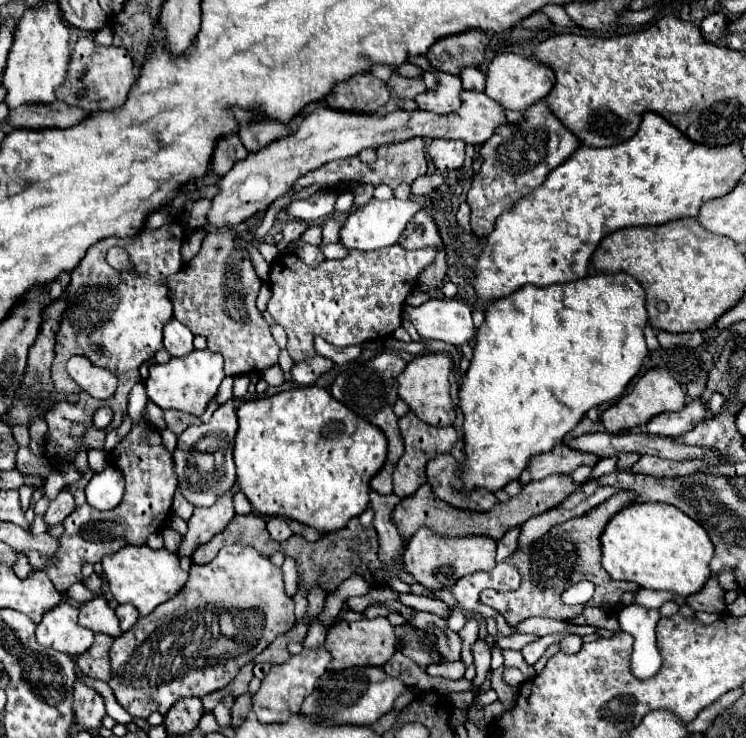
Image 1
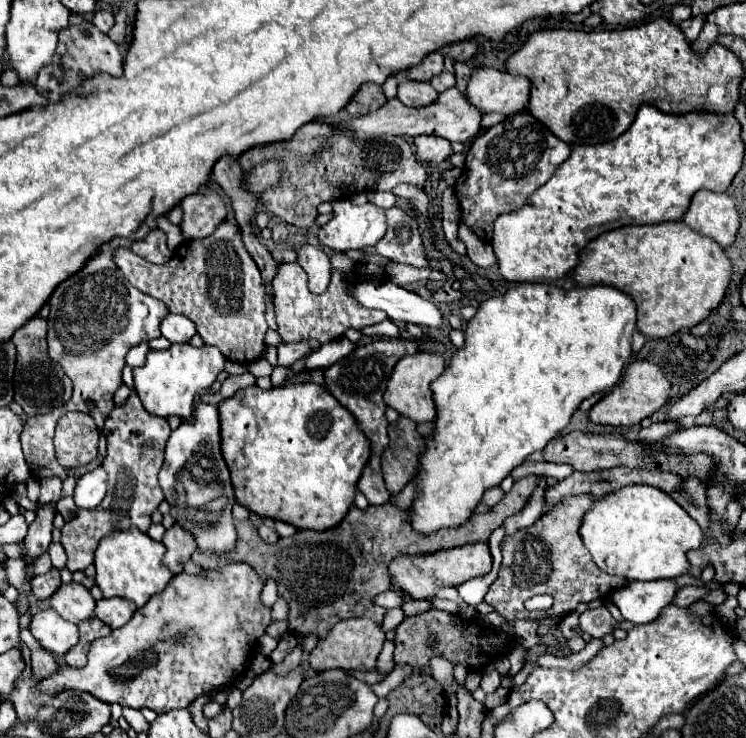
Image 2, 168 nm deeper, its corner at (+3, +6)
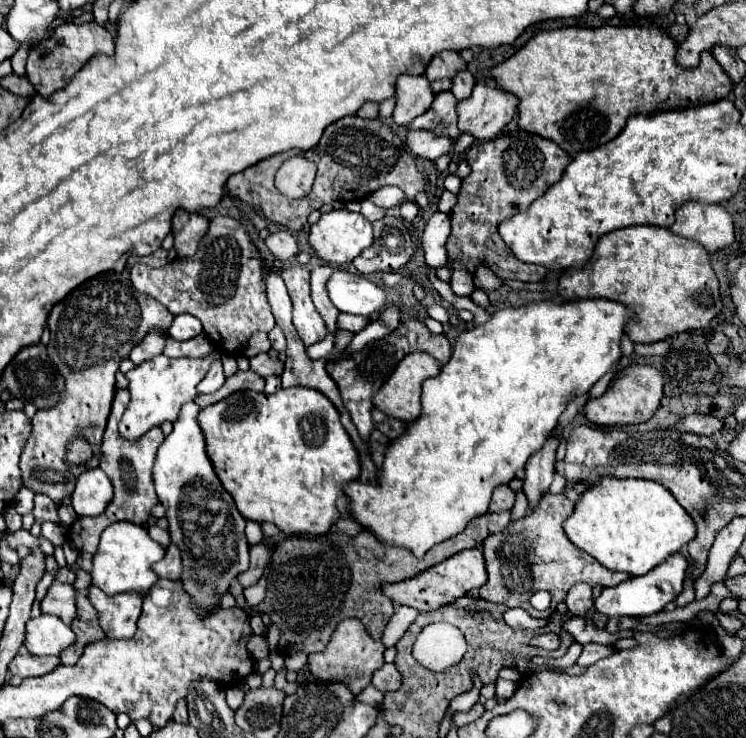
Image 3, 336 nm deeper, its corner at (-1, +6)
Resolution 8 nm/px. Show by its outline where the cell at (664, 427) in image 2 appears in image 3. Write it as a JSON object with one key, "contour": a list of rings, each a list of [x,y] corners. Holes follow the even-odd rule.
{"contour":[[[692,414],[692,416],[686,416],[676,422],[676,428],[688,430],[688,432],[700,434],[700,436],[712,436],[712,434],[720,432],[722,426],[724,426],[722,420],[718,420],[714,416],[702,416],[702,414]]]}

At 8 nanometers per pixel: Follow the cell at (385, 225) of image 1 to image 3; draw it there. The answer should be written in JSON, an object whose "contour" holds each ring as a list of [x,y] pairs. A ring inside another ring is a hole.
{"contour":[[[332,210],[320,216],[320,220],[310,228],[310,244],[316,256],[332,262],[332,264],[350,264],[364,248],[368,248],[374,240],[374,228],[368,218],[360,212],[350,210]]]}

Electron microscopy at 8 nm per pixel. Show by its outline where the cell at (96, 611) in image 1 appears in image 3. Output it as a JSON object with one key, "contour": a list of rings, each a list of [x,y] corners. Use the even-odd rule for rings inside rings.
{"contour":[[[52,582],[48,594],[42,600],[42,612],[44,614],[54,614],[62,622],[72,624],[76,616],[76,588],[74,584],[62,584],[62,582]]]}

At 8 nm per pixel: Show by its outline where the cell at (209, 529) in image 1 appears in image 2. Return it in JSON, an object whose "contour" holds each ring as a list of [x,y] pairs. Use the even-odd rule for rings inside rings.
{"contour":[[[172,526],[166,530],[162,544],[166,546],[166,554],[162,556],[162,564],[170,568],[170,572],[180,574],[184,570],[184,564],[190,560],[192,552],[196,550],[196,544],[190,536],[190,532],[182,530],[180,526]]]}

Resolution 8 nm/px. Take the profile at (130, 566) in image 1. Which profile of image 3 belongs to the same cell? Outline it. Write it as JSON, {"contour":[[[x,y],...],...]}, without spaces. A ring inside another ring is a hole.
{"contour":[[[118,522],[102,532],[102,540],[98,544],[98,552],[94,554],[94,568],[92,568],[92,584],[100,588],[104,594],[114,596],[122,592],[138,592],[146,596],[146,592],[158,582],[158,574],[152,566],[162,560],[164,548],[148,536],[148,530],[138,524]]]}

